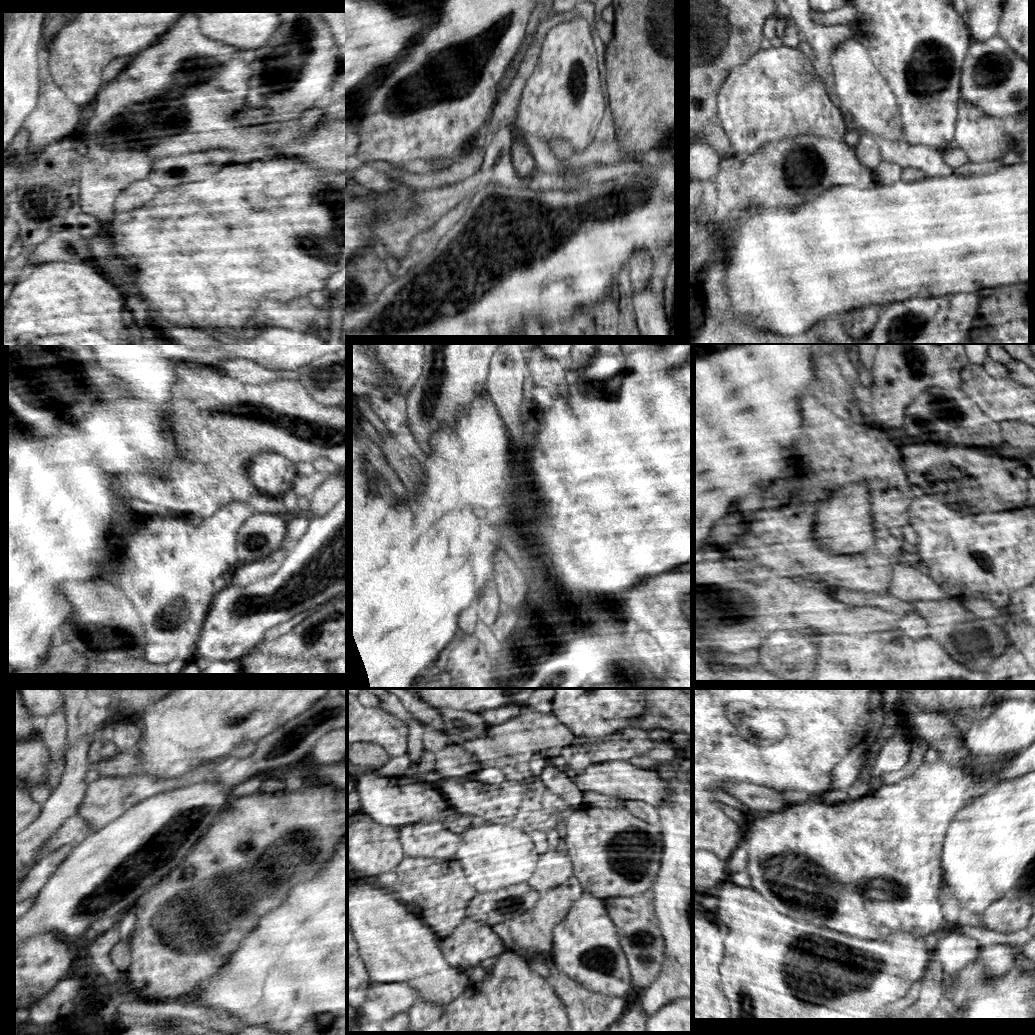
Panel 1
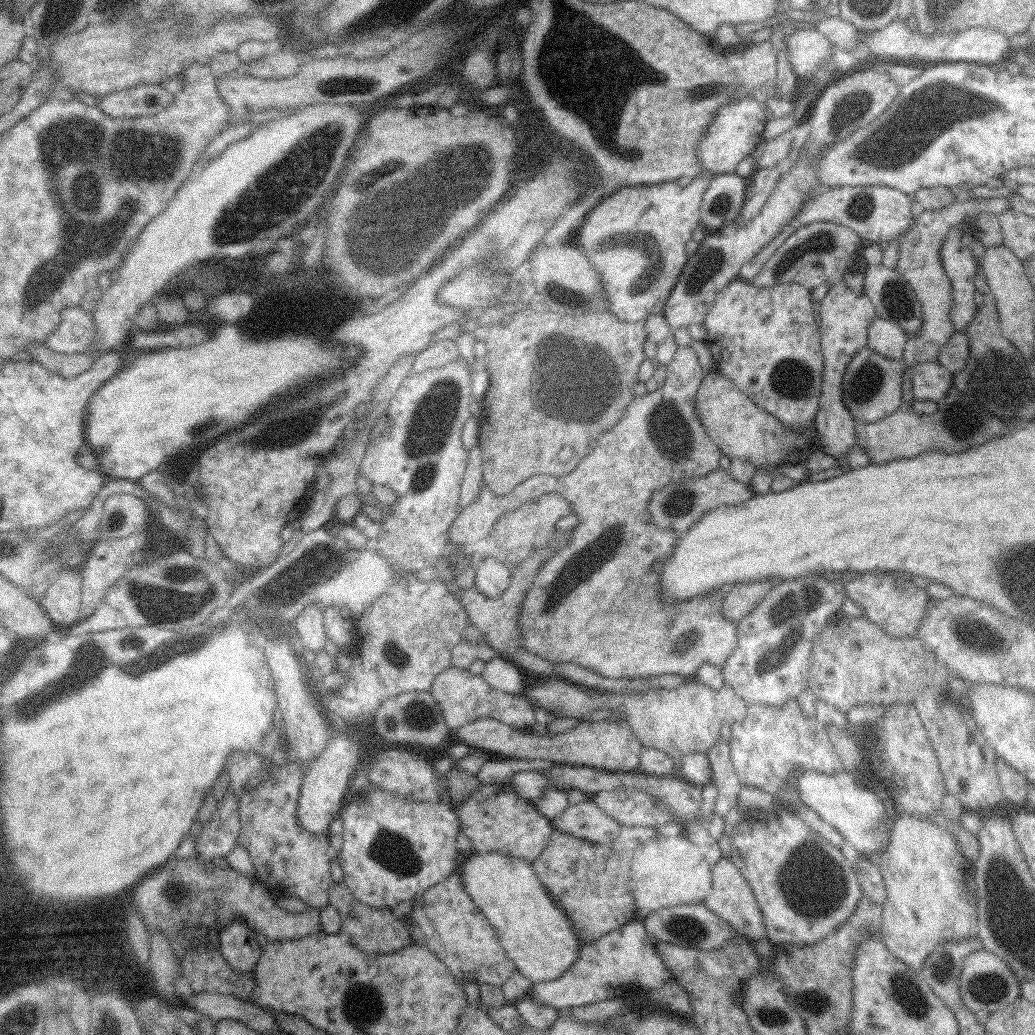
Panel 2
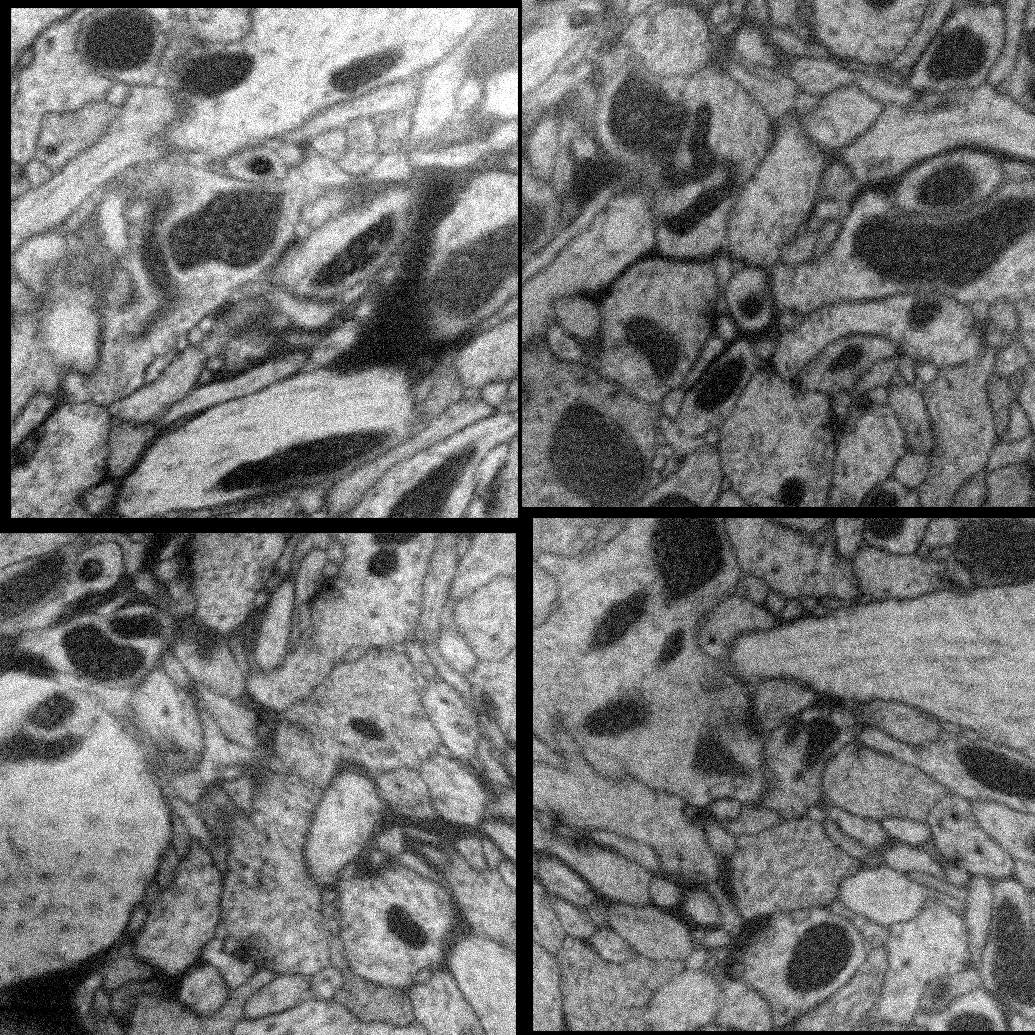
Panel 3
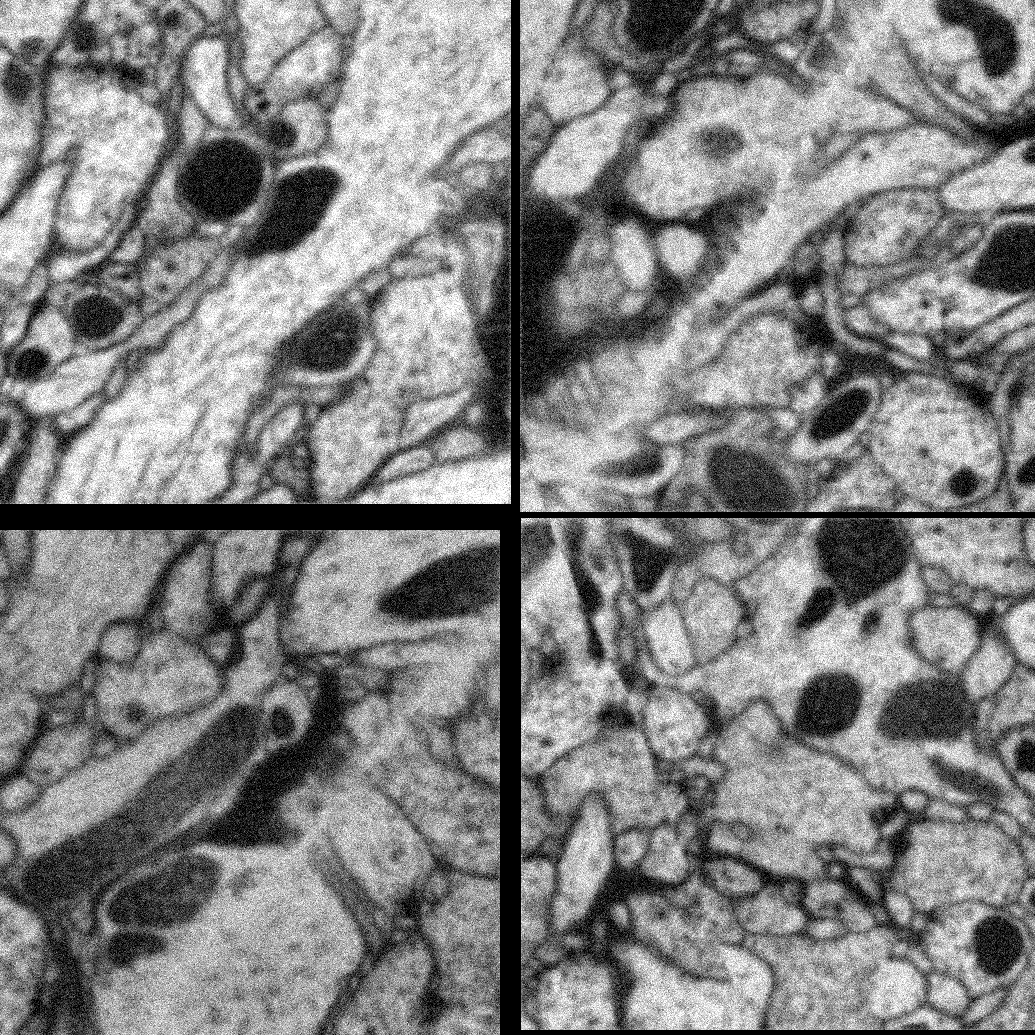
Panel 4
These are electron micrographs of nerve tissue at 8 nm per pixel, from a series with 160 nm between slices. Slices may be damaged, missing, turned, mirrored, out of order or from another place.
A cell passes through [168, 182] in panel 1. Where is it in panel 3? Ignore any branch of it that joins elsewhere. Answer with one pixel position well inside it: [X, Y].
[61, 136]

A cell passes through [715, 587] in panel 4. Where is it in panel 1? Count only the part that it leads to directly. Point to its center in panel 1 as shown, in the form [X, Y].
[700, 161]

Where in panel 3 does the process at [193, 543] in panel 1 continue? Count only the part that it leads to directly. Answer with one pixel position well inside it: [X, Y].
[654, 326]

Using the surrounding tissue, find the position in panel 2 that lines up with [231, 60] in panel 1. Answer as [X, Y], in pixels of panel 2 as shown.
[18, 4]

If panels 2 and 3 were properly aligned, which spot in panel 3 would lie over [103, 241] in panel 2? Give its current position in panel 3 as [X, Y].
[193, 295]

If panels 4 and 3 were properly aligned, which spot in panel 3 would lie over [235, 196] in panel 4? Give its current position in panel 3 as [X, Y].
[130, 63]

